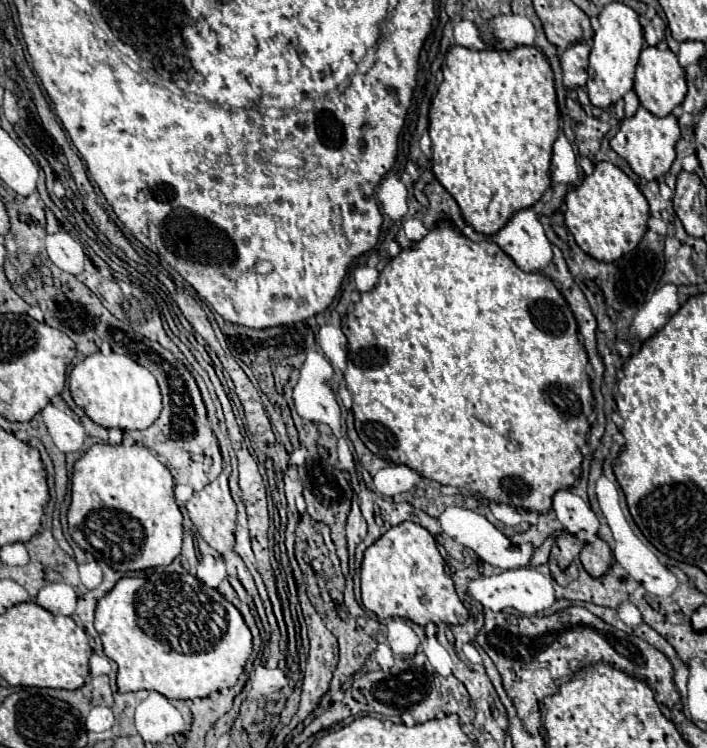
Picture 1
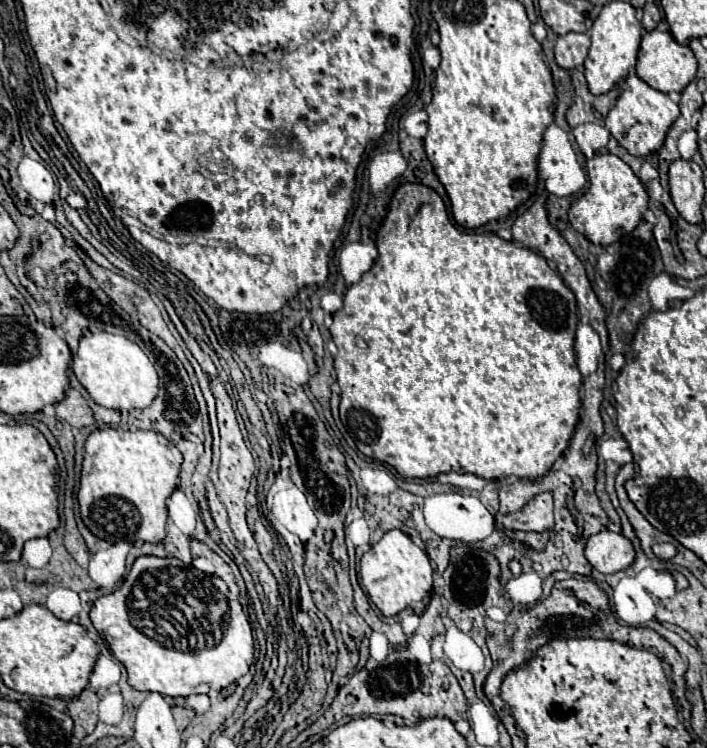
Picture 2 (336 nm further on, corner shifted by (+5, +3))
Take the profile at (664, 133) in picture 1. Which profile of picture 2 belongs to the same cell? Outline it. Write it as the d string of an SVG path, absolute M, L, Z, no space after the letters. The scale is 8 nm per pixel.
M634 72L626 76L626 86L628 90L624 90L618 96L616 106L606 116L606 128L618 140L618 144L624 146L632 156L648 156L660 150L660 146L664 144L666 132L670 130L674 120L680 116L680 110L678 110L678 104L674 104L668 98L668 94L650 88Z

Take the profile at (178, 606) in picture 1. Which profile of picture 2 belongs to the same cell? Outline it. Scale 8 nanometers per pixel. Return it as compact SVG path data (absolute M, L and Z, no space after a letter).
M172 556L136 558L124 584L94 602L90 620L94 628L104 634L112 656L126 666L128 684L142 692L160 692L164 696L184 698L192 694L208 694L208 690L222 690L236 682L248 672L254 660L252 628L238 598L230 594L228 586L218 576L204 574L192 564L184 564Z

